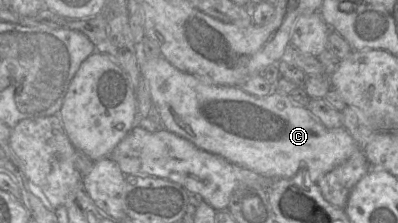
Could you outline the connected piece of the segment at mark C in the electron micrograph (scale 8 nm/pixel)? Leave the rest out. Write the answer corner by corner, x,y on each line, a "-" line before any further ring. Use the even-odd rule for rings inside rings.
162,56
147,58
139,69
149,83
152,102
160,113
163,128
191,141
201,150
267,178
291,178
299,171
306,171
317,183
323,175
345,162
358,147
345,127
325,127
306,107
294,104
288,95
272,92
265,97
256,97
238,86
218,85
210,79
182,72

